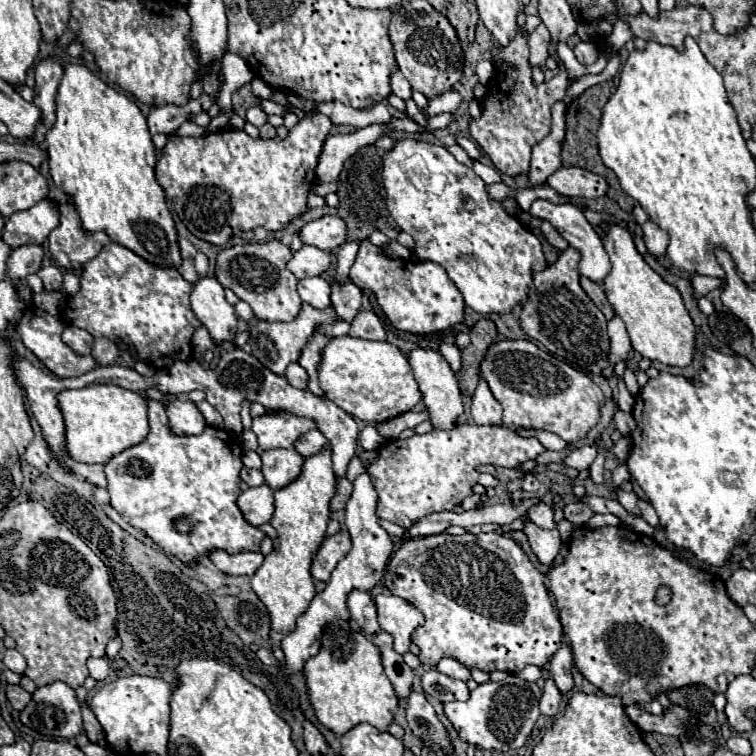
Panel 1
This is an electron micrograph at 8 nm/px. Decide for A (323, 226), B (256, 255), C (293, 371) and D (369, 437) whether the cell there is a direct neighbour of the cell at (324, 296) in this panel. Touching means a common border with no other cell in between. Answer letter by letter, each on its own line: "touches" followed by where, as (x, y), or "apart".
A: apart
B: touches (298, 292)
C: apart
D: apart

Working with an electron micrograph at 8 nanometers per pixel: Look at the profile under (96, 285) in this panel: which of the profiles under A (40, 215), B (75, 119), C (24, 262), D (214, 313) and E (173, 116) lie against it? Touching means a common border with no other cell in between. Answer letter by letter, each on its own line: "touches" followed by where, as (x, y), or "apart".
A: apart
B: touches (140, 256)
C: apart
D: touches (192, 309)
E: apart

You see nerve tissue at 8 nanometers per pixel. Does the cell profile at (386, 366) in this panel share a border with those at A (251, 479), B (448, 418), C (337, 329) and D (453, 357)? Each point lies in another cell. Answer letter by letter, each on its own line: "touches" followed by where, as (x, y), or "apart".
A: apart
B: touches (414, 377)
C: touches (340, 335)
D: apart

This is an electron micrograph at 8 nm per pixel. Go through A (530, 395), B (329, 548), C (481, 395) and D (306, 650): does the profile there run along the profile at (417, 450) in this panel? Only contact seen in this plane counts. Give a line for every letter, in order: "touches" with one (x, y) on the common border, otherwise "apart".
A: touches (508, 427)
B: apart
C: touches (487, 425)
D: touches (376, 492)

